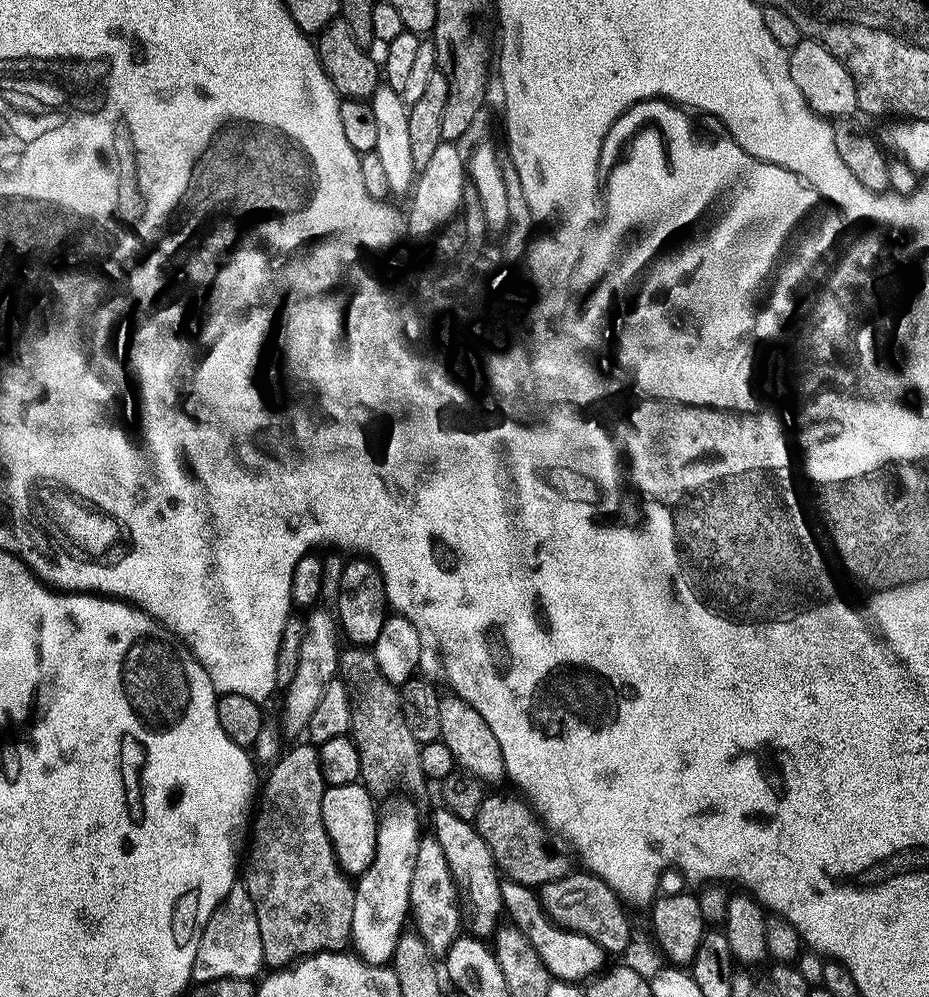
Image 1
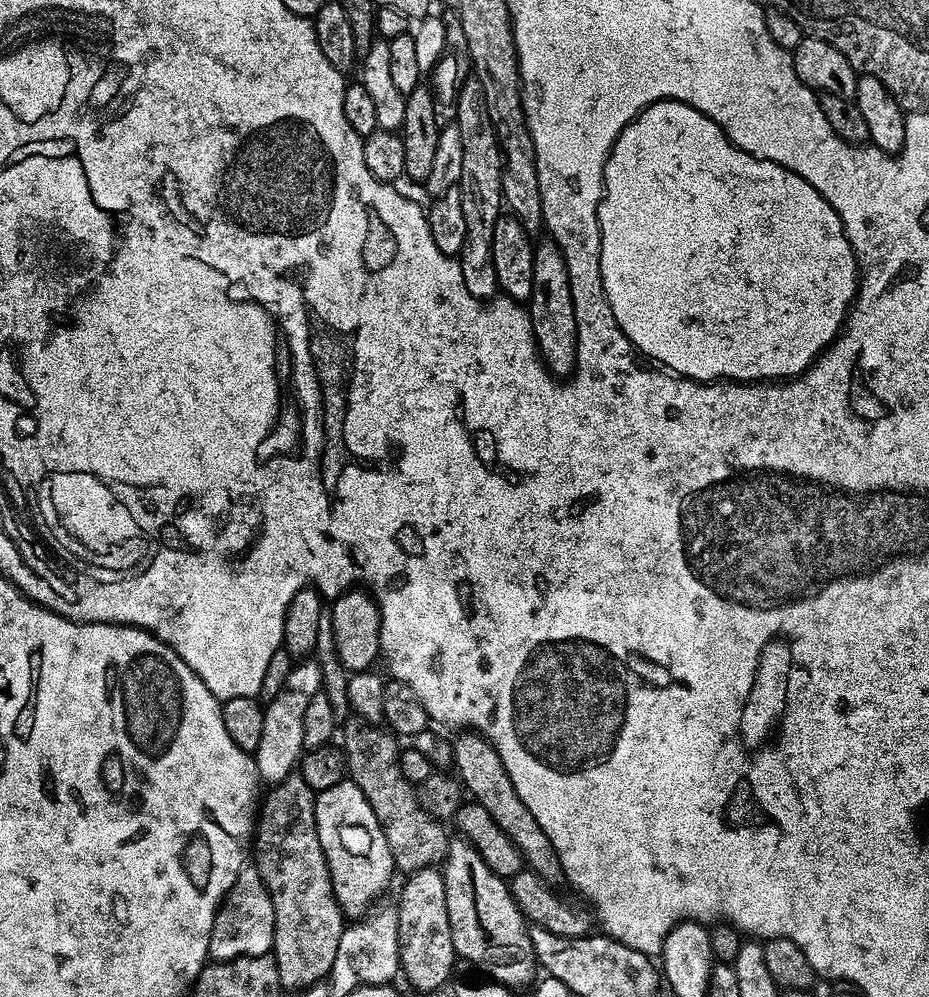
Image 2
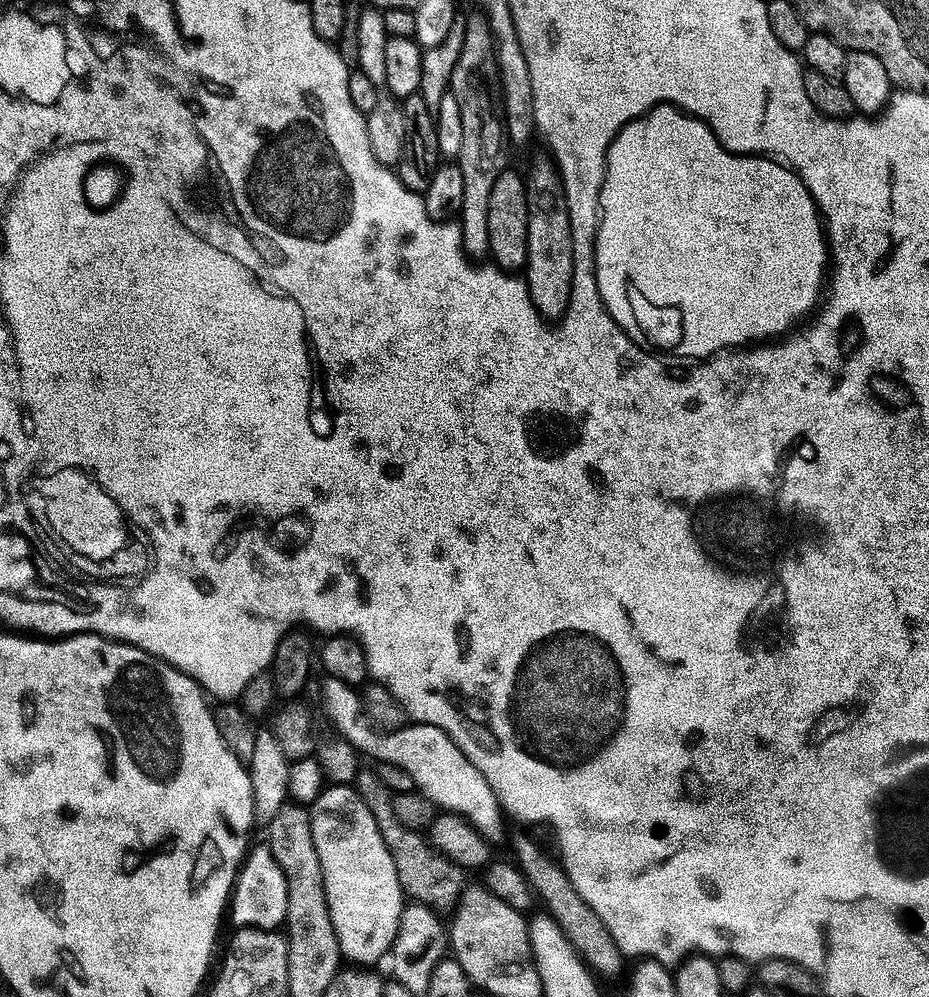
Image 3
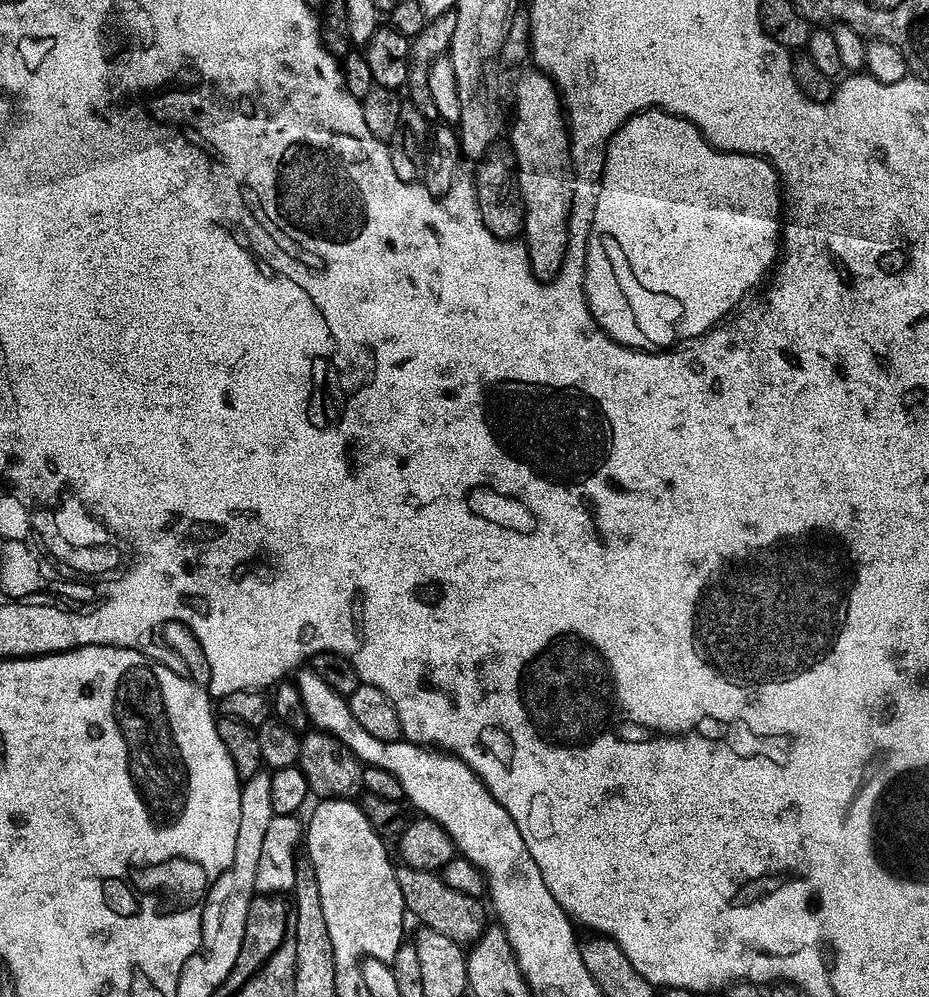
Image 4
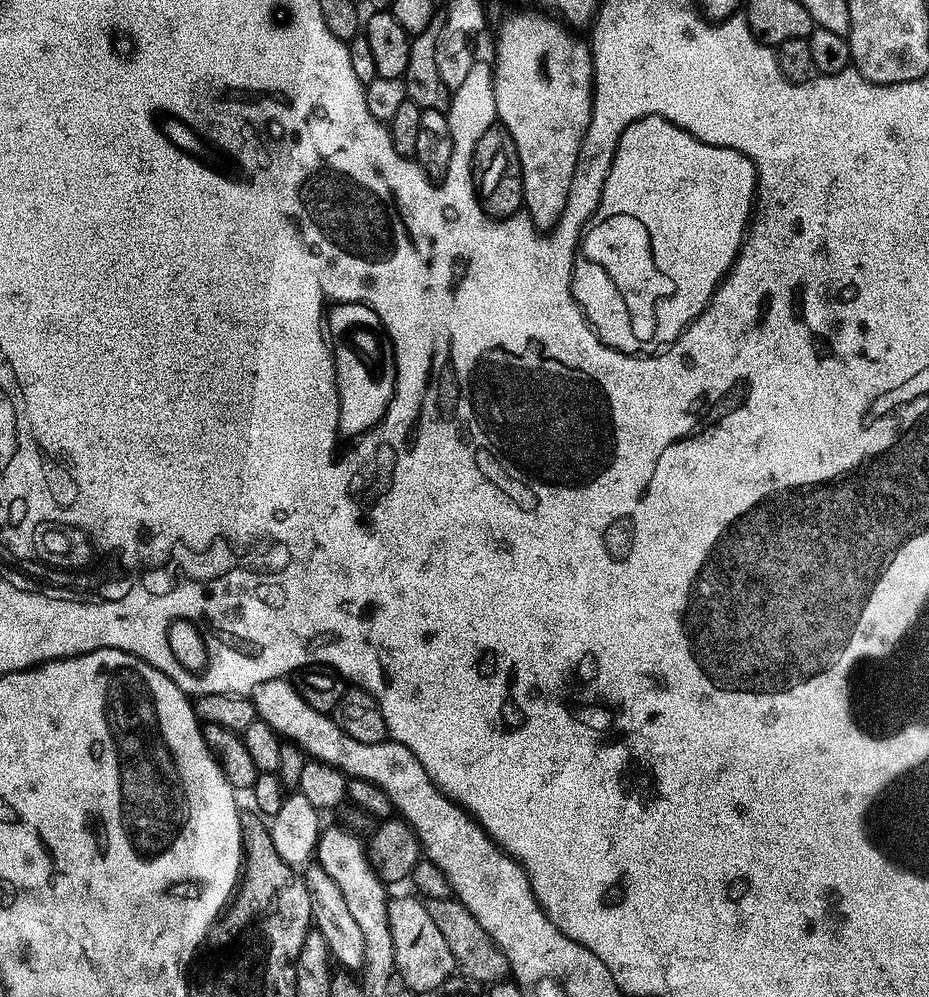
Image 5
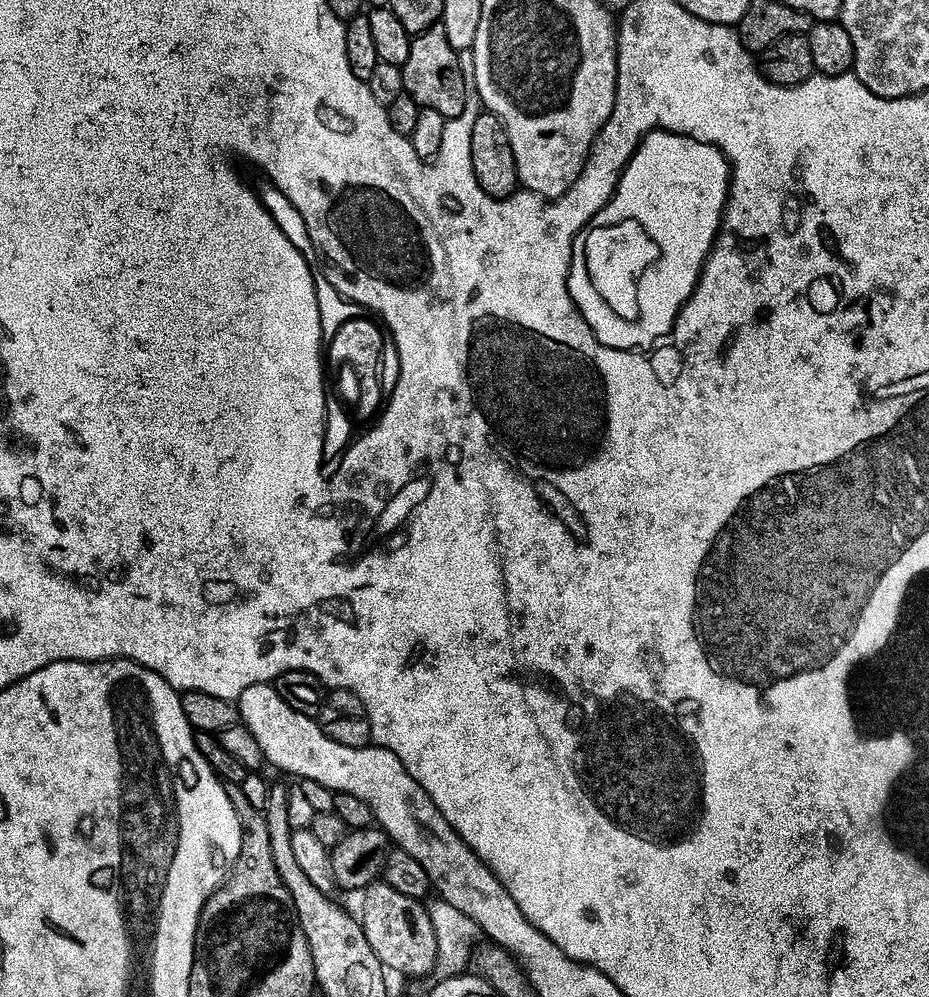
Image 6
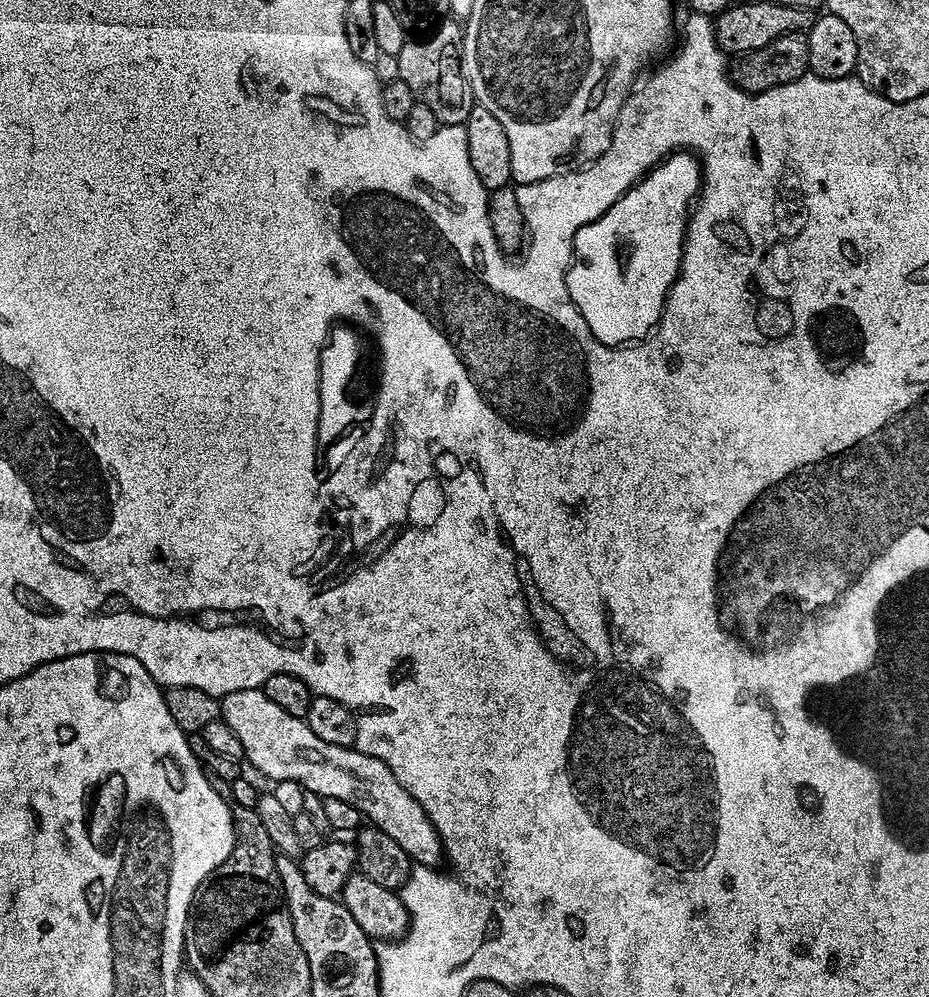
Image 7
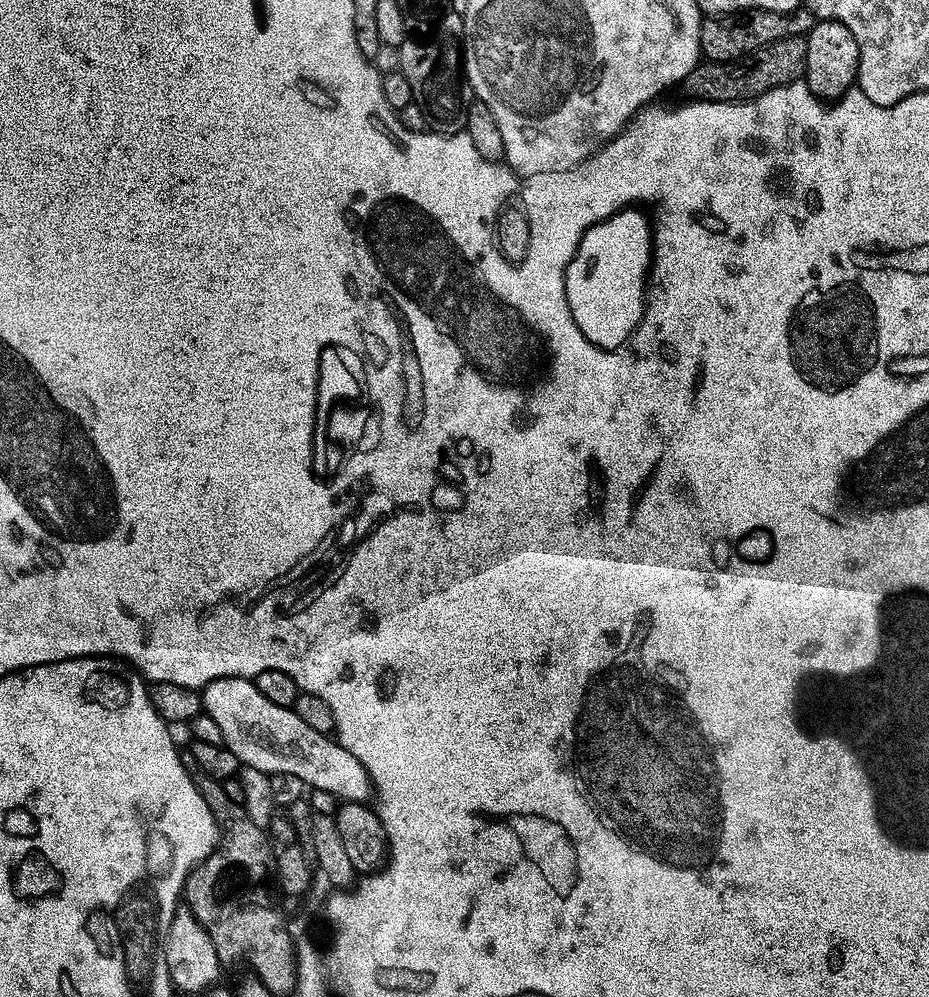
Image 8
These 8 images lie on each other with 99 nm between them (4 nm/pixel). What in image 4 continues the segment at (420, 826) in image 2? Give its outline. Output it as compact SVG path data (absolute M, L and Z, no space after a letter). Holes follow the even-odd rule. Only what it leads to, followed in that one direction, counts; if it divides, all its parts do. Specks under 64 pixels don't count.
M397 867L396 877L402 890L404 907L409 917L417 916L424 923L423 927L430 932L442 934L442 938L450 938L450 942L461 946L471 946L484 935L489 925L489 913L479 899L460 894L448 886L440 874L423 872L413 868Z

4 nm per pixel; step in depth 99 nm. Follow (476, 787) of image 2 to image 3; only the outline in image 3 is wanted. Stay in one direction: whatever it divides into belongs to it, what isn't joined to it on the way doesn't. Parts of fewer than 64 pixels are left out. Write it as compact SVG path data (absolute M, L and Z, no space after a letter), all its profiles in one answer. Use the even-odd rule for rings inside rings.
M518 836L512 844L518 860L517 865L523 874L526 875L535 895L542 901L546 902L547 913L556 921L556 925L567 936L567 940L574 946L580 958L584 961L589 969L593 970L599 977L614 978L621 974L626 957L620 947L614 942L613 935L602 922L602 918L586 905L585 900L577 890L574 889L573 883L570 882L563 865L554 862L530 837Z

